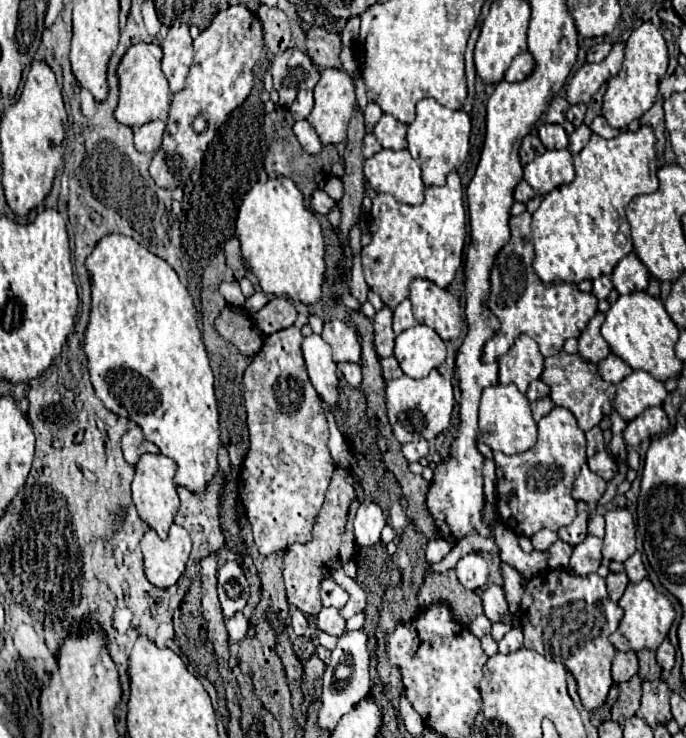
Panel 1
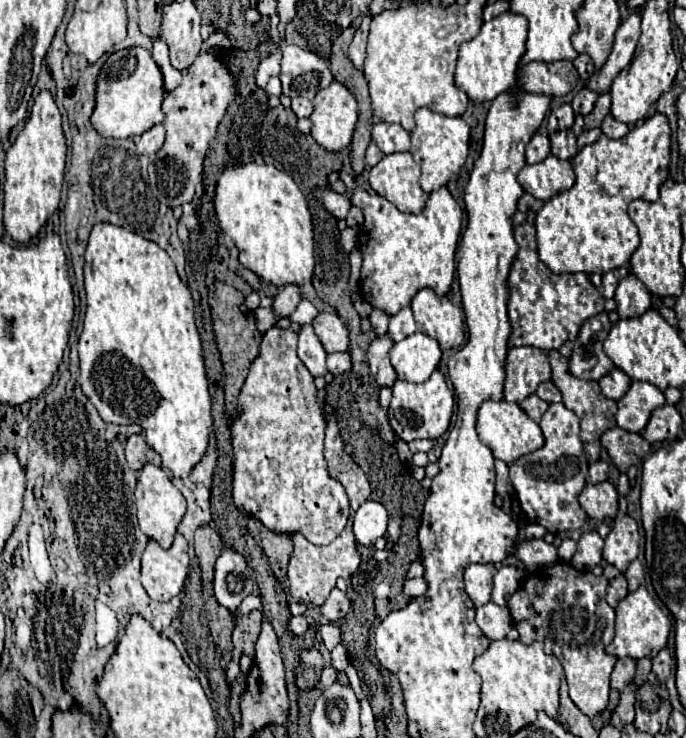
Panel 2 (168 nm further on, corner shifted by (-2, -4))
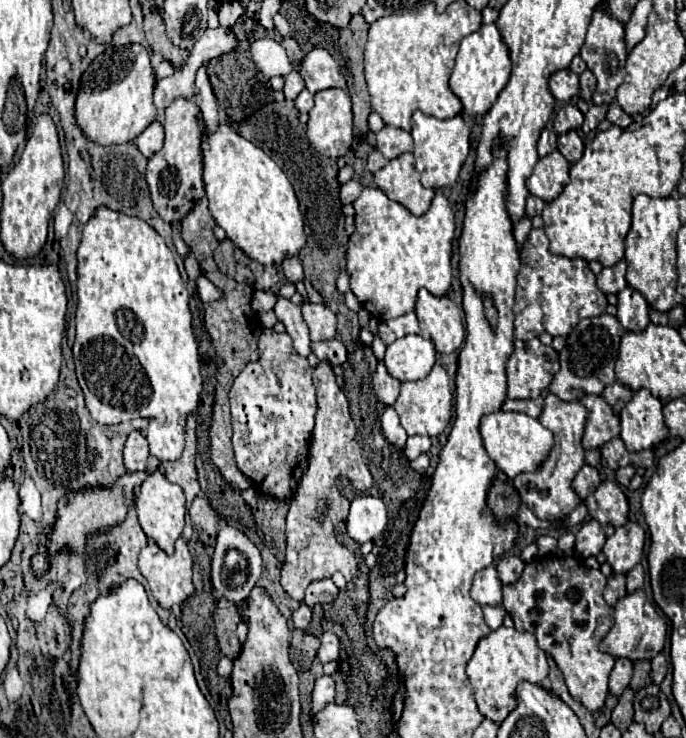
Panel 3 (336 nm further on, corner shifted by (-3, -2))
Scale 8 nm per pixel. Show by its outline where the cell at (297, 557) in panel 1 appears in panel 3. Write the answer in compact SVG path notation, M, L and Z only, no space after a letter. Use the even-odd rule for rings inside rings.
M321 360L315 368L313 368L313 384L317 388L317 416L315 416L315 430L313 430L313 438L311 438L311 450L309 450L309 460L307 460L307 472L303 472L303 478L299 480L299 488L295 492L295 496L291 498L289 510L286 518L286 558L283 568L281 568L281 586L283 590L295 600L301 602L305 588L313 582L313 580L321 580L321 578L331 578L333 572L340 572L344 575L346 581L351 581L358 572L357 560L355 556L335 540L333 528L337 522L343 522L347 518L349 512L349 500L341 496L341 492L335 486L335 478L337 476L353 476L353 484L357 486L357 490L369 490L373 486L373 478L371 472L367 468L365 458L361 456L361 448L359 442L355 440L355 424L349 416L349 402L345 398L345 394L341 392L341 388L335 382L335 372L331 362ZM321 506L325 506L327 514L325 520L319 520L321 514Z

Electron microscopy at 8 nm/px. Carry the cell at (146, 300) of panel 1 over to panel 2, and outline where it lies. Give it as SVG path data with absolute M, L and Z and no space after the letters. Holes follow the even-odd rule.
M96 224L92 228L88 248L86 248L86 266L84 266L84 278L86 278L86 316L84 316L84 330L78 342L78 354L80 354L80 386L82 392L88 396L88 400L98 408L100 416L104 422L114 422L114 424L138 424L142 428L142 434L148 442L148 446L160 454L162 466L172 472L174 478L186 478L190 470L204 458L210 436L212 436L212 400L208 394L208 378L206 378L206 368L204 368L204 356L202 356L202 342L200 334L196 330L194 322L194 302L188 286L180 280L174 262L170 256L154 242L128 232L120 226L112 224Z

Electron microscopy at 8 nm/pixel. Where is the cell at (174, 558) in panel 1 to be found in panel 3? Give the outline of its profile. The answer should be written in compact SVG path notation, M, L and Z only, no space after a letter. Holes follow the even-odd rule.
M183 538L177 540L177 548L173 556L167 556L155 542L149 542L141 554L139 554L139 570L141 574L147 578L151 592L155 596L155 600L159 602L161 608L171 608L173 604L181 604L185 602L191 594L193 594L193 584L191 584L191 572L193 572L193 560L187 548L187 542Z

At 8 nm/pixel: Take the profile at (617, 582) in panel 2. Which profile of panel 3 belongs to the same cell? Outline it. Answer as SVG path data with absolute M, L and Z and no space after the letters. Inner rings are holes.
M611 574L607 578L607 586L605 586L605 592L603 592L605 602L609 606L615 606L617 600L621 600L625 594L627 594L627 590L625 590L625 576L623 574Z

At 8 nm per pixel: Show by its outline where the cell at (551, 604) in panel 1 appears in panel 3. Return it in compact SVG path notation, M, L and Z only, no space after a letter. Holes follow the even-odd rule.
M549 556L525 564L515 584L503 586L503 606L511 614L515 628L533 632L539 648L557 662L571 696L587 710L595 712L605 704L607 678L615 658L599 650L599 642L613 626L613 614L603 600L605 576L601 570L585 566L575 556Z

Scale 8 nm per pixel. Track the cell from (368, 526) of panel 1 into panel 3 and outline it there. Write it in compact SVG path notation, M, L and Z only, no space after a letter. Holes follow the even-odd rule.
M355 496L351 500L351 510L345 524L349 538L353 538L357 544L369 542L385 530L387 508L381 498Z

